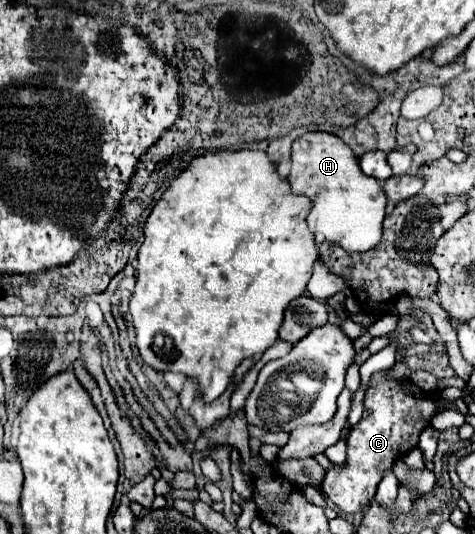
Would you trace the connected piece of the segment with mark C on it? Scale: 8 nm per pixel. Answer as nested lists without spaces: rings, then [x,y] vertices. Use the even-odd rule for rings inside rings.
[[[384,371],[374,373],[370,379],[362,421],[352,427],[346,439],[348,459],[340,469],[328,469],[322,481],[322,491],[344,513],[364,513],[364,509],[368,509],[384,471],[388,471],[398,457],[404,457],[408,449],[418,445],[422,429],[428,425],[430,417],[438,413],[438,395],[426,393],[408,381],[410,379],[386,379]]]

